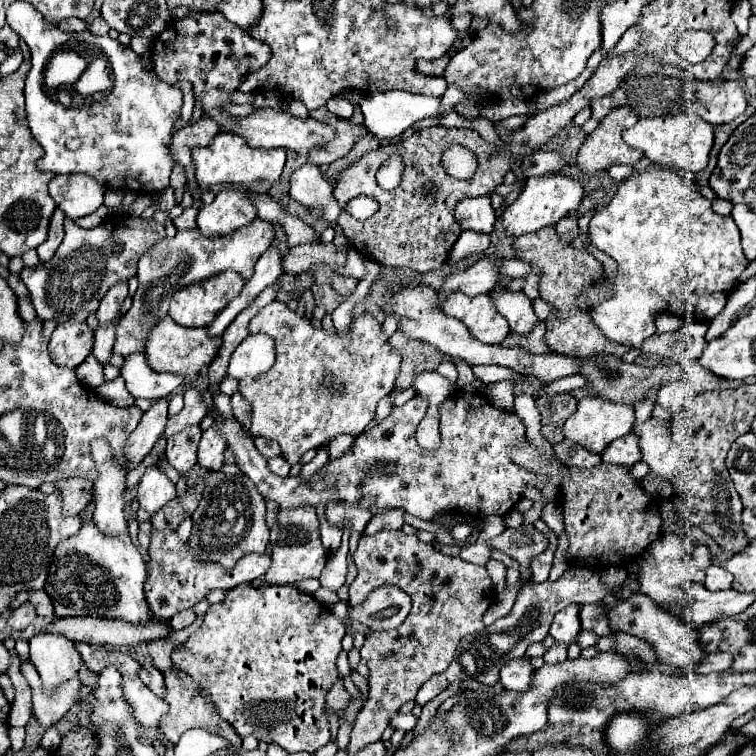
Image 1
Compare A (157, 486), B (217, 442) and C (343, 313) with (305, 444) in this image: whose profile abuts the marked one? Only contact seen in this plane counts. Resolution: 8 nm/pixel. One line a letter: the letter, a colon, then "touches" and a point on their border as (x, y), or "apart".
A: apart
B: apart
C: touches (347, 327)

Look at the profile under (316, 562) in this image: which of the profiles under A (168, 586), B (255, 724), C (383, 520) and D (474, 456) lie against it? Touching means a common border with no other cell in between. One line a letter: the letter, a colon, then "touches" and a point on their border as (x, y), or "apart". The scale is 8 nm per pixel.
A: touches (269, 567)
B: touches (279, 584)
C: apart
D: touches (298, 506)

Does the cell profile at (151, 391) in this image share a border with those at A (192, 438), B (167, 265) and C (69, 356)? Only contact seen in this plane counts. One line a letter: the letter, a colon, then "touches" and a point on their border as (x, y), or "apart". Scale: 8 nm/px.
A: apart
B: touches (133, 352)
C: apart

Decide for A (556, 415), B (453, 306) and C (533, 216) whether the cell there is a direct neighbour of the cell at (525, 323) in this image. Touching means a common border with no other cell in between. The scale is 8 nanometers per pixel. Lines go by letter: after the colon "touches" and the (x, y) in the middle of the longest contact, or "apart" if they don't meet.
A: apart
B: touches (499, 312)
C: apart

